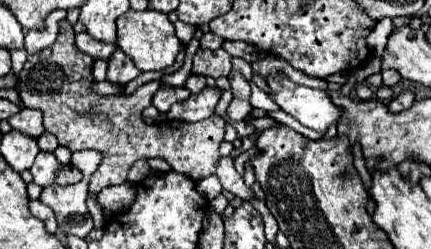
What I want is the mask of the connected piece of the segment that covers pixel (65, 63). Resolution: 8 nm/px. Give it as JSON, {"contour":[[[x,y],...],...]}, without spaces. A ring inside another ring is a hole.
{"contour":[[[67,21],[59,23],[57,41],[49,47],[49,51],[41,53],[37,59],[39,65],[47,67],[23,67],[19,75],[19,97],[23,105],[43,111],[43,125],[49,133],[53,133],[59,139],[59,145],[65,145],[71,151],[99,149],[103,153],[103,163],[91,177],[87,199],[87,207],[93,217],[95,229],[103,227],[103,211],[101,207],[97,207],[95,195],[103,187],[125,183],[129,167],[139,159],[161,157],[167,163],[171,163],[173,171],[183,173],[193,181],[213,175],[213,163],[217,163],[219,159],[219,143],[223,141],[225,133],[223,117],[213,115],[197,123],[163,121],[161,125],[145,125],[141,111],[151,105],[153,95],[161,86],[161,82],[157,80],[141,85],[131,95],[95,95],[89,89],[89,85],[93,83],[93,59],[77,51],[75,33]]]}

